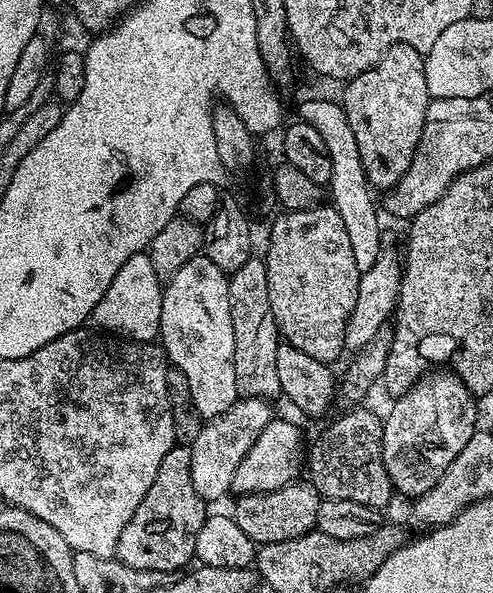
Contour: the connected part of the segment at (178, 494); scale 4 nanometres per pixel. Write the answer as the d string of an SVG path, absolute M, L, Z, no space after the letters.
M162 463L154 483L147 490L116 546L118 560L130 568L154 572L178 571L187 568L195 558L198 532L208 516L207 502L194 488L190 465L180 467L180 475L172 475L172 463Z

